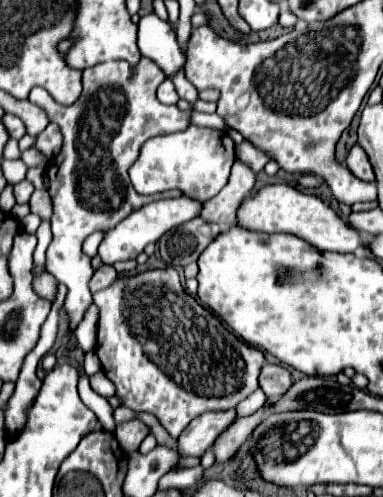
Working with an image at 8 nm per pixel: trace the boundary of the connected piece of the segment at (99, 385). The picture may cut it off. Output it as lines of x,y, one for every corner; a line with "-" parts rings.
102,371
90,375
90,387
102,397
112,397
114,395
114,385
108,381
108,377
104,377

